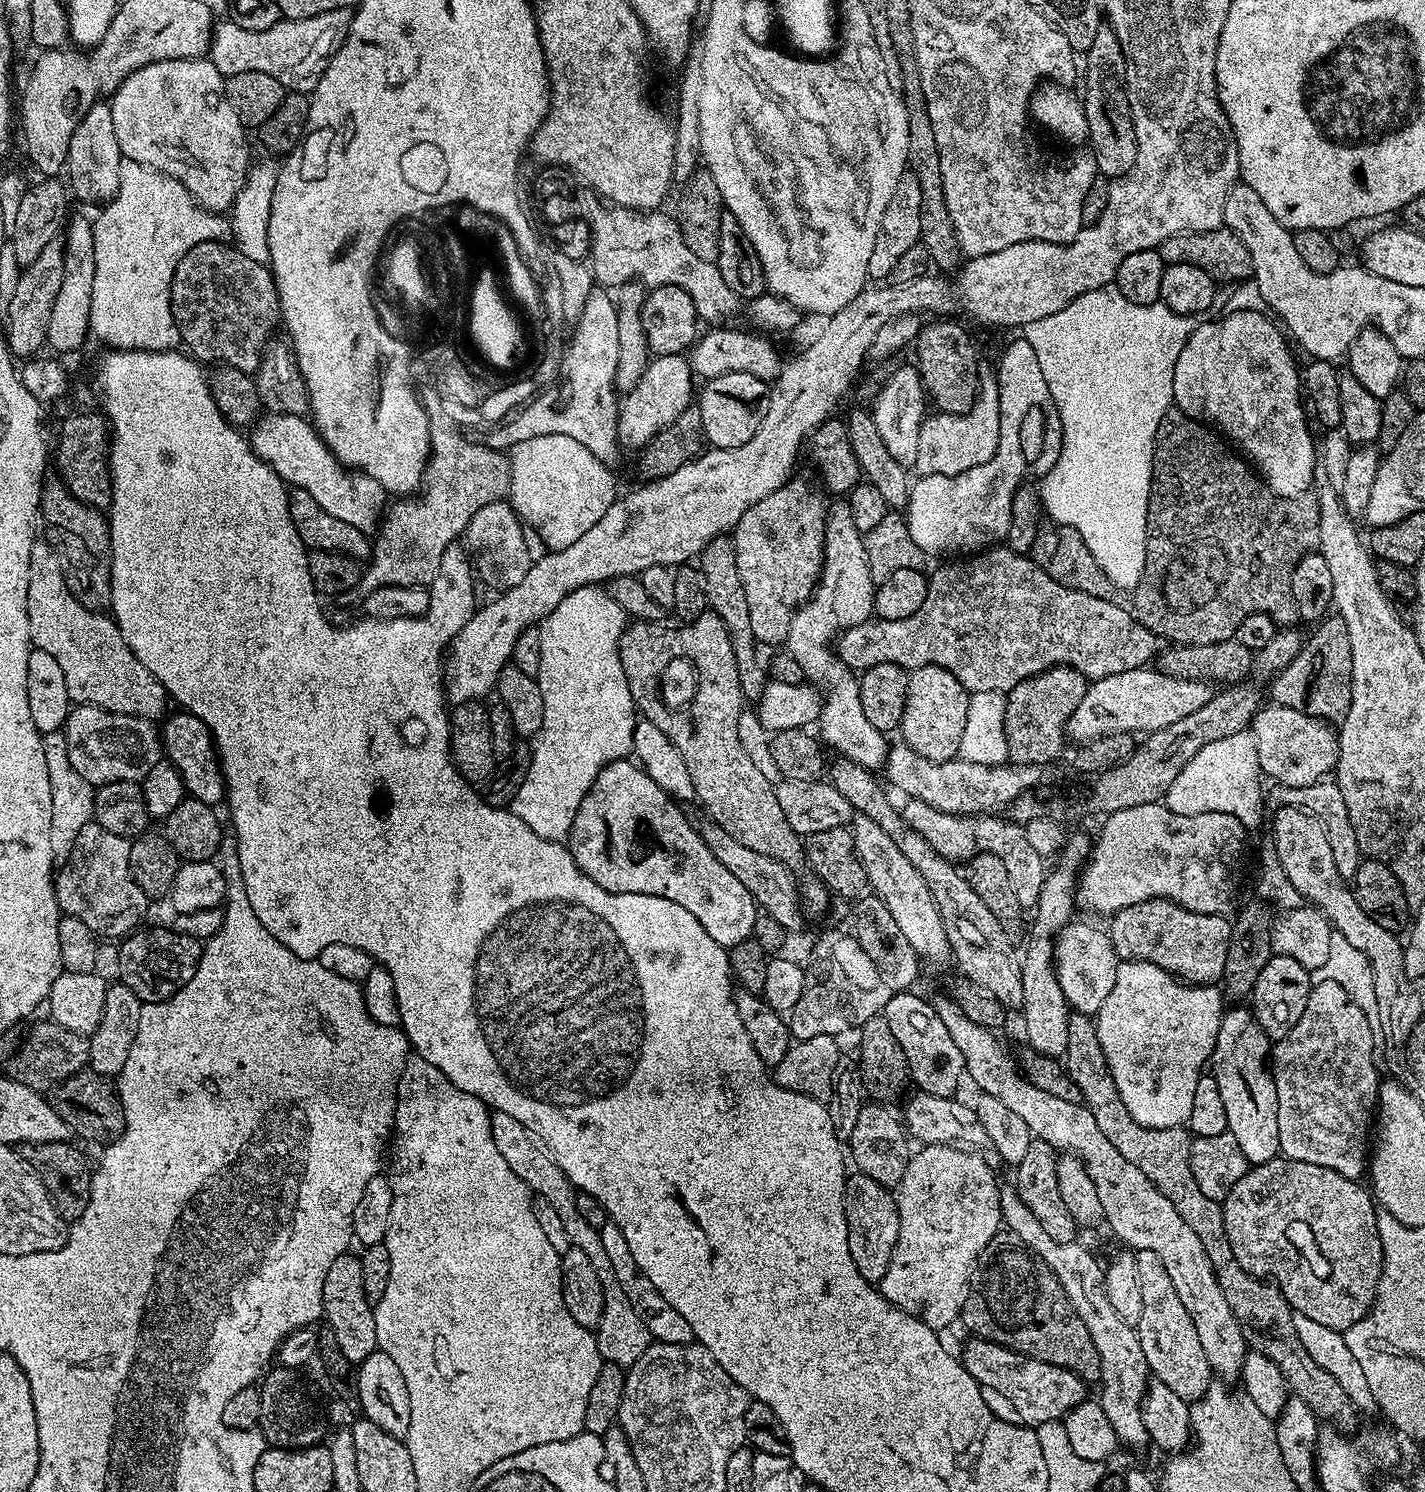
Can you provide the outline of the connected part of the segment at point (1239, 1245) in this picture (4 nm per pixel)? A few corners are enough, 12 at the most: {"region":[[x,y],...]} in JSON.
{"region":[[1253,1164],[1222,1202],[1243,1272],[1343,1333],[1384,1264],[1371,1191]]}

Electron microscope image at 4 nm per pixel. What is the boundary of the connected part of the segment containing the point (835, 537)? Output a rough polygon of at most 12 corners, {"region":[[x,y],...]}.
{"region":[[850,506],[827,509],[824,562],[786,652],[826,693],[819,739],[869,770],[890,744],[833,649],[873,615],[877,581]]}

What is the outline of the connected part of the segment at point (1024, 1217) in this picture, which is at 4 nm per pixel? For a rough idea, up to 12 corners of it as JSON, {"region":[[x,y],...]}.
{"region":[[1015,1190],[1003,1227],[1062,1282],[1100,1359],[1098,1399],[1128,1448],[1149,1447],[1140,1404],[1150,1373],[1114,1311],[1103,1263],[1058,1242]]}

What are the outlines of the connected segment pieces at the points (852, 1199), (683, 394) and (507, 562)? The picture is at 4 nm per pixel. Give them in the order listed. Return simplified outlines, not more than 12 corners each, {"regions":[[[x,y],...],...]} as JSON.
{"regions":[[[856,1170],[844,1181],[850,1258],[879,1285],[898,1242],[896,1197]],[[683,355],[649,359],[619,401],[621,449],[643,450],[693,403]],[[511,503],[470,518],[475,575],[495,590],[518,586],[533,557]]]}

